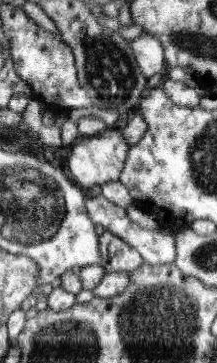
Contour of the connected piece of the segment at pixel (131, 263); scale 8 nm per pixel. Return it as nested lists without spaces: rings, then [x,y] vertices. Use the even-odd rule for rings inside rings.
[[[105,230],[99,237],[101,264],[106,272],[136,270],[142,263],[142,255],[130,244],[125,243],[120,237]]]

